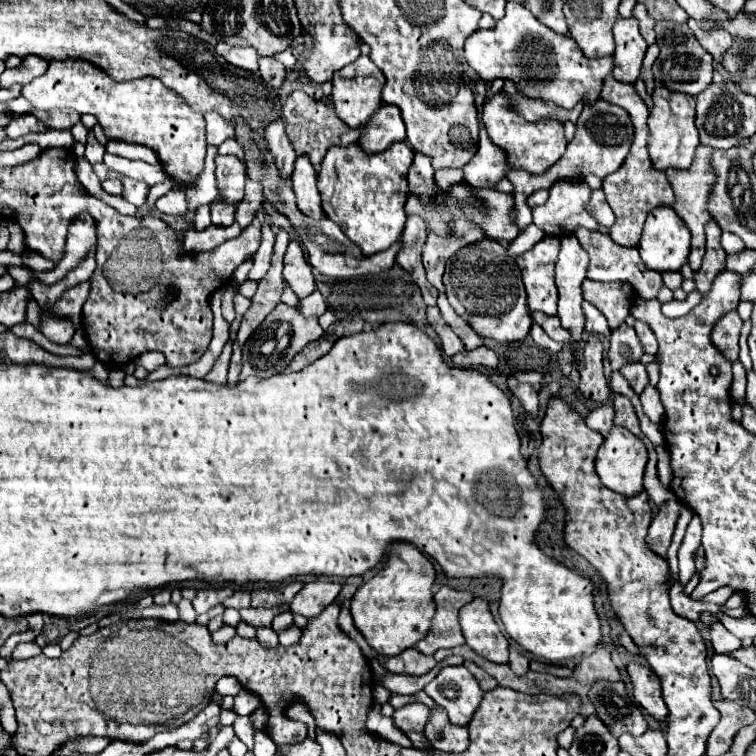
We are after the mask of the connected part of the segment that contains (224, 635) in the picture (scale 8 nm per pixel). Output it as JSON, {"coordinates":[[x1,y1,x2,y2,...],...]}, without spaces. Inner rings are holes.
{"coordinates":[[223,625,221,629,217,631,217,633,212,633,212,639,215,643,225,643,225,641,229,641,231,637,235,637,236,635,236,628]]}

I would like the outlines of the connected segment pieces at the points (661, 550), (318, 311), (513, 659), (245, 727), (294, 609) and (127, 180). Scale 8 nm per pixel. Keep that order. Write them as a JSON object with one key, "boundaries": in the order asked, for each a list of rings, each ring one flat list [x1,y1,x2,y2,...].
{"boundaries":[[[671,499,657,511,657,515,651,521,651,527,648,529,646,543,651,547,655,555,661,555,667,561,667,549,671,545,671,537,675,531,675,523,679,519,681,503,677,499]],[[313,291,309,297,305,297,303,301,299,301,299,307,297,307,299,311,303,311,303,315,315,315,315,317,319,317,319,315,323,315,325,311,327,311,327,307,325,307,325,301,323,301,323,297,321,297,321,293,319,291]],[[511,647,511,655,509,655,509,667,515,675,525,675,529,671,529,657,525,657,523,653,519,653,517,649]],[[237,716,232,726,237,738,243,741,249,750,252,750,256,730,253,728,249,716]],[[309,581,303,585,303,589,295,595,295,599,289,603,289,609,293,615,303,615,303,617,315,617,321,613,327,605,333,603,333,599,339,595,341,583,335,581]],[[119,175,119,181,123,183,123,197,141,207,145,203,145,197,147,197,147,183,143,181,133,181,131,177,125,177,125,175]]]}

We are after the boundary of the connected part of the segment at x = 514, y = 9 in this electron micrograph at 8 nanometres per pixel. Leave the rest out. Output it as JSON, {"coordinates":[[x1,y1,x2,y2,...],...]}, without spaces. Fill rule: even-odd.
{"coordinates":[[507,3,505,17,499,19,493,29,477,29,473,35,469,35,469,39,465,41,465,59,485,83,491,83,497,77,513,79,521,93,551,101,565,109,573,109,575,103,583,99,585,103,597,101,601,97,599,93,603,79,613,69,613,57,585,57,571,37,557,35,555,31,539,23,519,3],[541,67,549,67,553,73,525,73,527,69,541,71]]}

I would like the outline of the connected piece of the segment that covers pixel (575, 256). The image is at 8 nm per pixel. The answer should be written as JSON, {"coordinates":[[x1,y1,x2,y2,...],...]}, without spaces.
{"coordinates":[[575,235,563,237,559,259,555,265,555,285,559,289,557,317,561,319,561,327,569,331,573,343,581,339,585,327,585,317,581,309,581,301,583,301,581,281,585,279,587,265,589,265,589,257,579,245,577,237]]}

